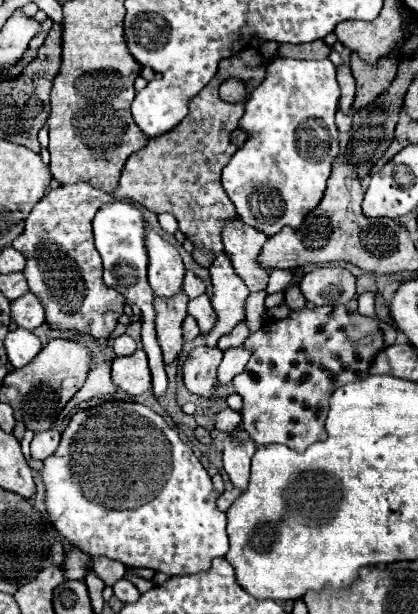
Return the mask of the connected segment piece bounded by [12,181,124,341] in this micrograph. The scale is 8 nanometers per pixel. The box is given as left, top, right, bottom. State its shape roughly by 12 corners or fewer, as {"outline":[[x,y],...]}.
{"outline":[[60,185],[12,243],[50,327],[110,337],[92,217],[110,193]]}

